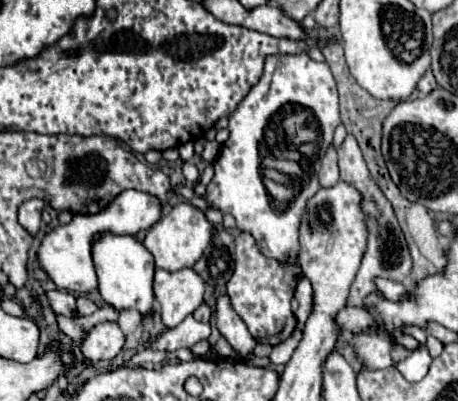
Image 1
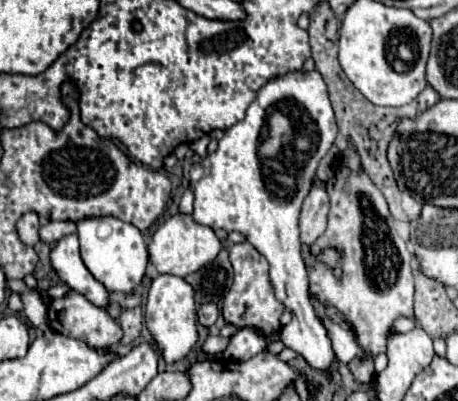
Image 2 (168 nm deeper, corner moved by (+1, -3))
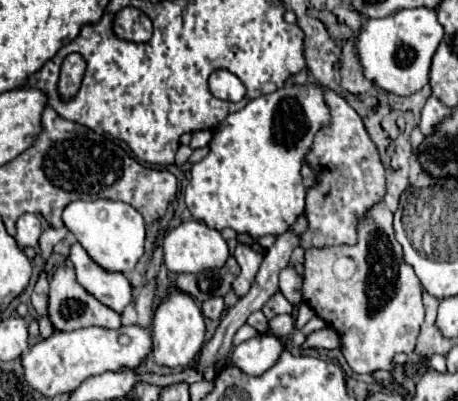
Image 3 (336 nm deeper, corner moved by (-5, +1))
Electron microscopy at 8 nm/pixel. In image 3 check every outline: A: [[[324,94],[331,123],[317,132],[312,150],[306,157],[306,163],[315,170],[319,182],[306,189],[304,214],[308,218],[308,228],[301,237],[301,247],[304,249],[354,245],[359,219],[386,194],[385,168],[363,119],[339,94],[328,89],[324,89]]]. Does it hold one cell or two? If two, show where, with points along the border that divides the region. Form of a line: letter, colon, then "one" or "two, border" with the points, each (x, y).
A: one

